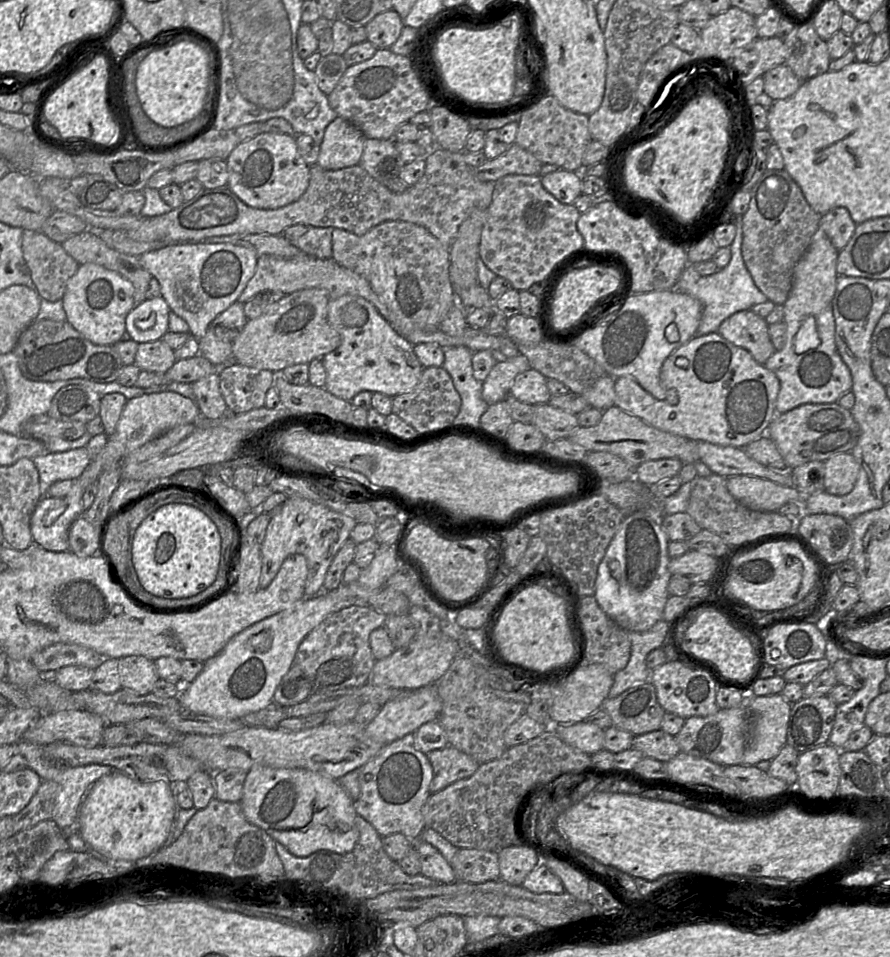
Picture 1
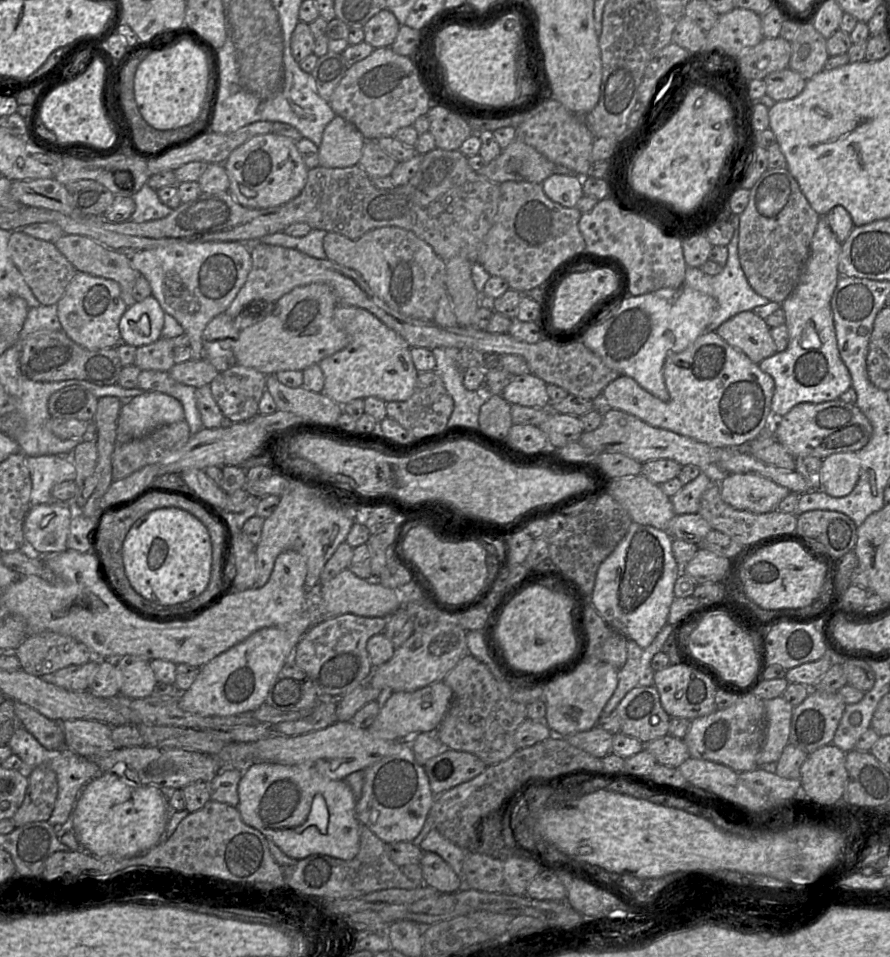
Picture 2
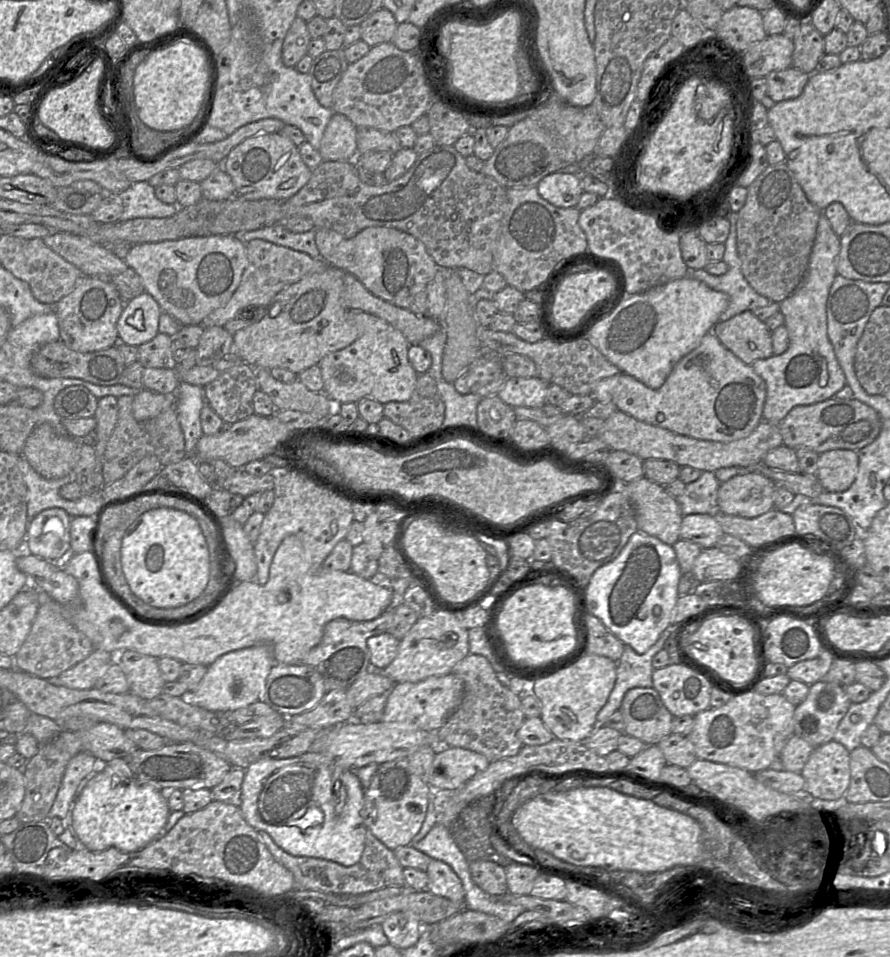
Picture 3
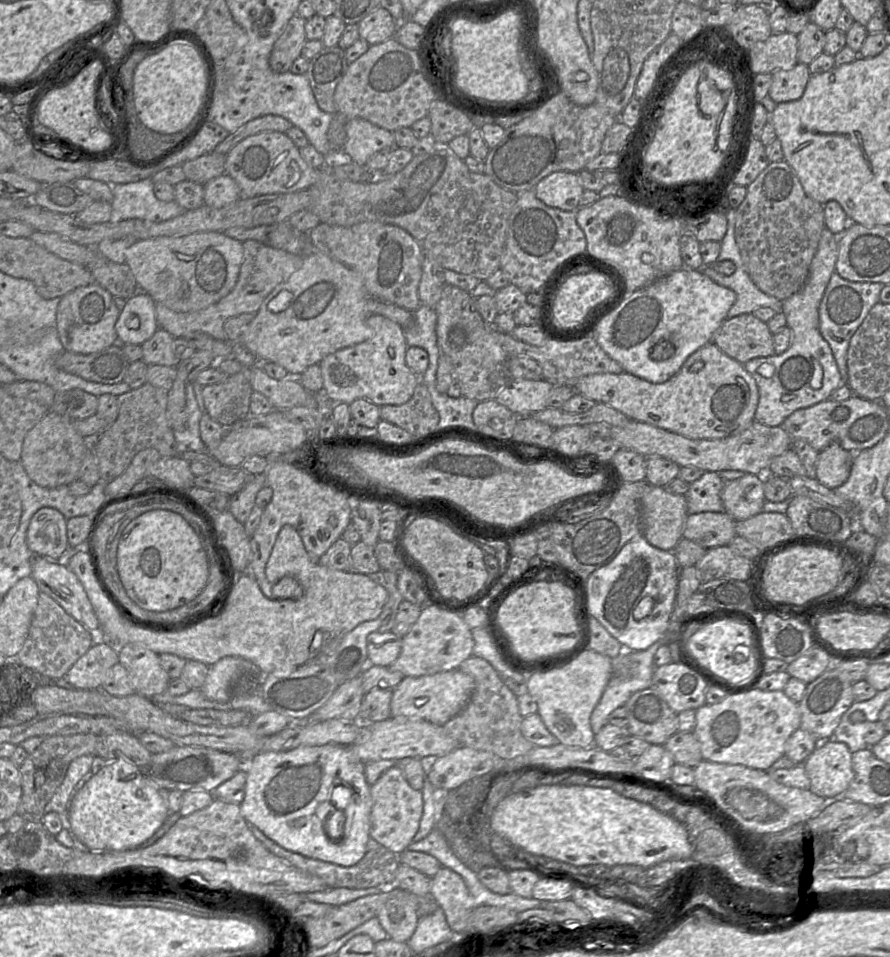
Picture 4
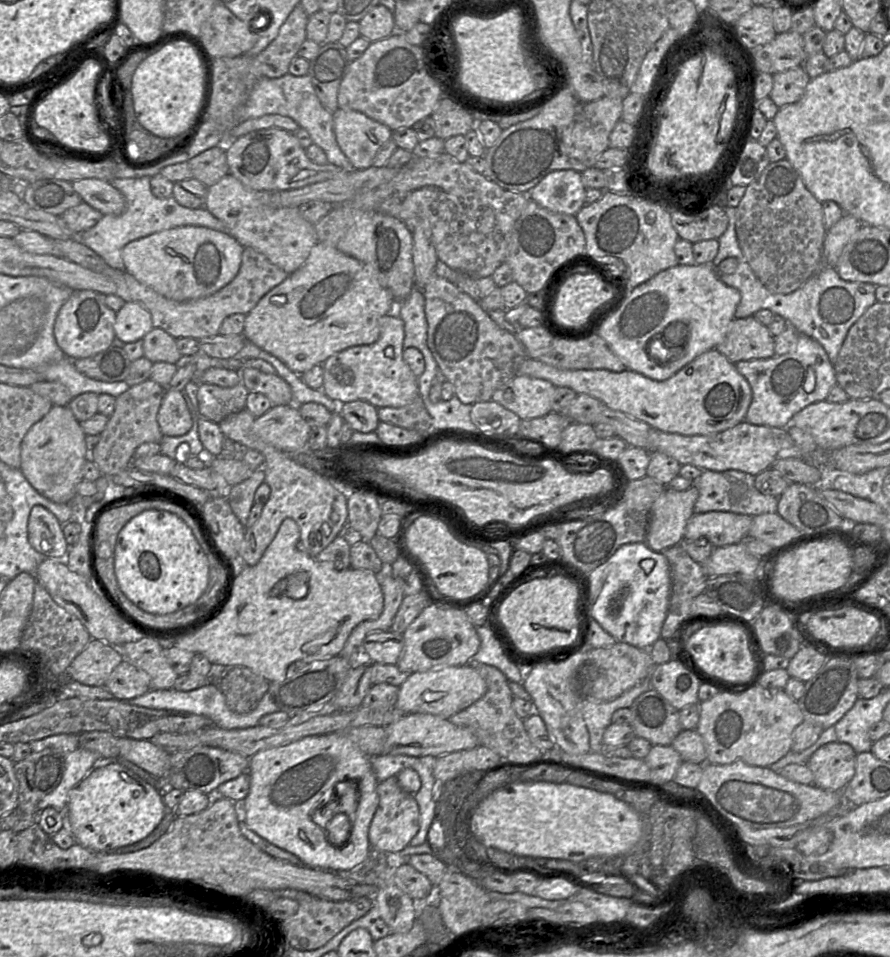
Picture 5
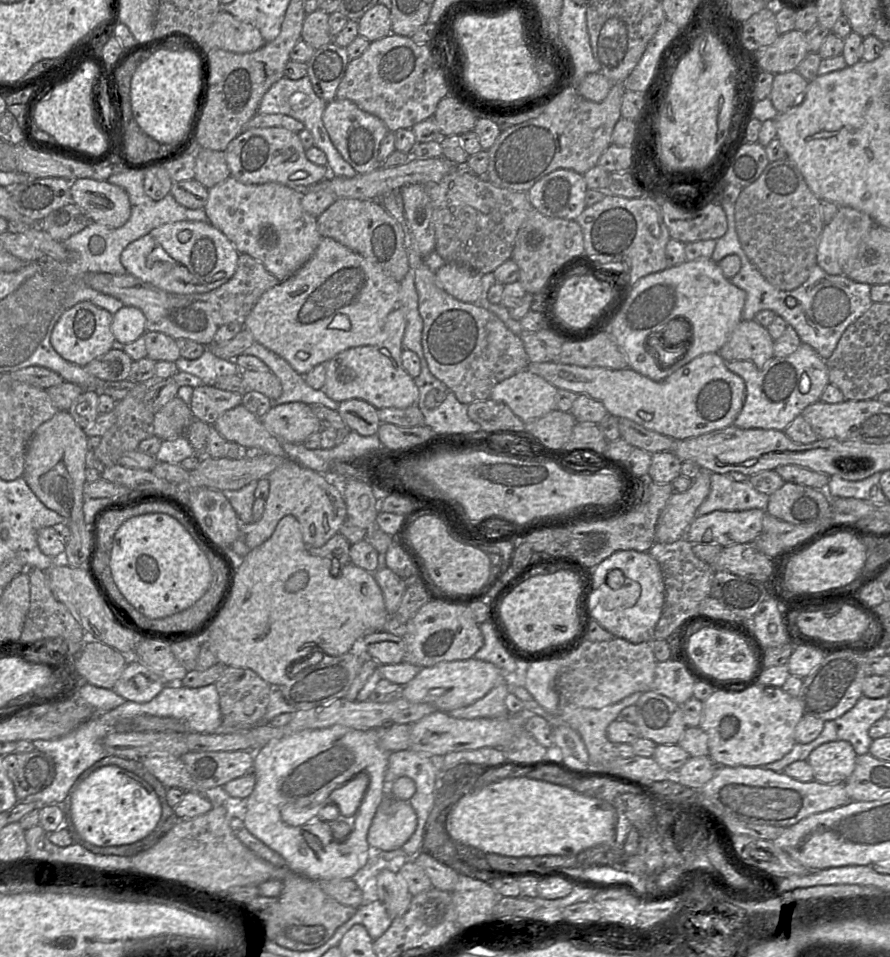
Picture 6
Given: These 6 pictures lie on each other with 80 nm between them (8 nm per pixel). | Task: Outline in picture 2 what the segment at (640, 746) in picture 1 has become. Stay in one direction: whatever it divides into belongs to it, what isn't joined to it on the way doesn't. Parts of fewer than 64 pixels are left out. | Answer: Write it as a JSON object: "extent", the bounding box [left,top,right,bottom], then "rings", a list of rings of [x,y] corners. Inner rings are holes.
{"extent":[643,735,690,768],"rings":[[[666,735],[649,743],[643,743],[656,759],[656,762],[668,767],[678,768],[690,758],[690,753],[683,739]]]}

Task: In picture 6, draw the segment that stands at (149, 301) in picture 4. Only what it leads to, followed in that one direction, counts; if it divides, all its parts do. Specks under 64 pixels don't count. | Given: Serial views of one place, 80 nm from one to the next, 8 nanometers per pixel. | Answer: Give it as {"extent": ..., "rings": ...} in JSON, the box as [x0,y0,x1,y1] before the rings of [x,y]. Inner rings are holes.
{"extent":[111,306,146,344],"rings":[[[123,306],[113,315],[111,331],[116,341],[130,344],[146,333],[146,318],[138,308]]]}

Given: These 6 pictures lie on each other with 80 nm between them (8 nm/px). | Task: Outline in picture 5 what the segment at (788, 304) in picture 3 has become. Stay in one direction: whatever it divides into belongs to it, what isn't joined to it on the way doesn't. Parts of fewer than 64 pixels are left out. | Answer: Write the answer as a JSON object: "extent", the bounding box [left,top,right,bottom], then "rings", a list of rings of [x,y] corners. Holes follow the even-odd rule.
{"extent":[734,334,837,428],"rings":[[[799,334],[796,347],[785,355],[734,364],[752,389],[752,401],[744,421],[753,425],[787,428],[796,413],[810,404],[826,400],[830,390],[837,384],[834,364],[829,360],[825,349],[818,341],[804,334]]]}

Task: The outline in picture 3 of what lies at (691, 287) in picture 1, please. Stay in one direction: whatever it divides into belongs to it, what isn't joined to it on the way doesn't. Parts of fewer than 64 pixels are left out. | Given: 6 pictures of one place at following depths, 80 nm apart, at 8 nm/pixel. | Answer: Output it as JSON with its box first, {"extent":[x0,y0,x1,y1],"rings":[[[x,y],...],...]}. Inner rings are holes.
{"extent":[689,212,773,322],"rings":[[[732,212],[729,217],[730,231],[724,243],[725,252],[722,259],[728,265],[727,273],[712,275],[704,268],[689,273],[691,277],[705,283],[711,289],[726,293],[729,296],[729,305],[720,315],[720,322],[744,311],[753,311],[773,303],[770,299],[758,294],[742,273],[742,264],[737,251],[737,219],[737,212]]]}

